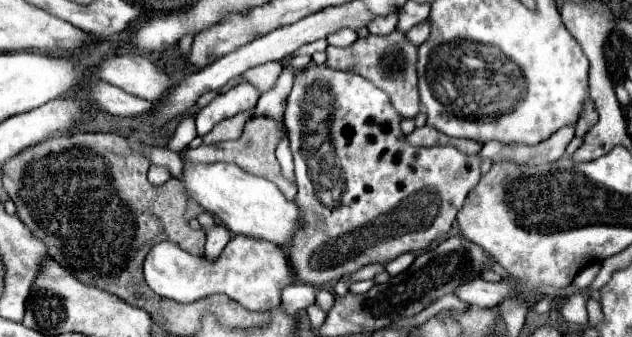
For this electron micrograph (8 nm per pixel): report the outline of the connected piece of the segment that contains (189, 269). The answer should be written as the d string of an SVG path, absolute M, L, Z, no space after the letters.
M234 236L222 254L210 260L206 254L194 256L178 248L170 240L152 244L144 260L146 284L162 298L176 302L196 302L210 294L226 294L232 300L238 300L248 310L270 310L280 304L280 294L286 286L294 282L292 266L288 254L272 242L248 236Z

